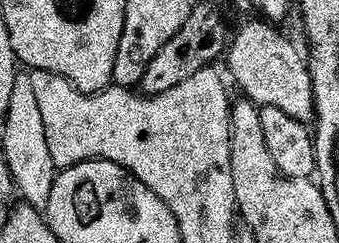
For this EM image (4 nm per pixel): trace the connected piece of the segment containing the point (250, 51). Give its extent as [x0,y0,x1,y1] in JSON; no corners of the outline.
[224,21,315,125]

